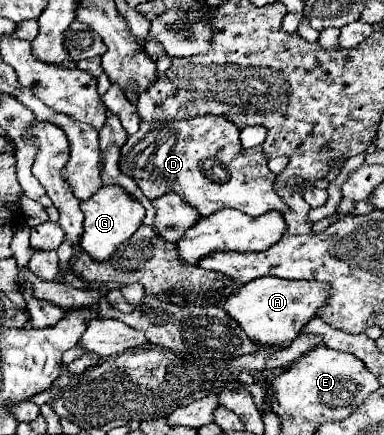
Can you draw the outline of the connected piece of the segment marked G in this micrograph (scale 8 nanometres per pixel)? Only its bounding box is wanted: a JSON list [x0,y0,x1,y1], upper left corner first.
[80,186,144,262]

